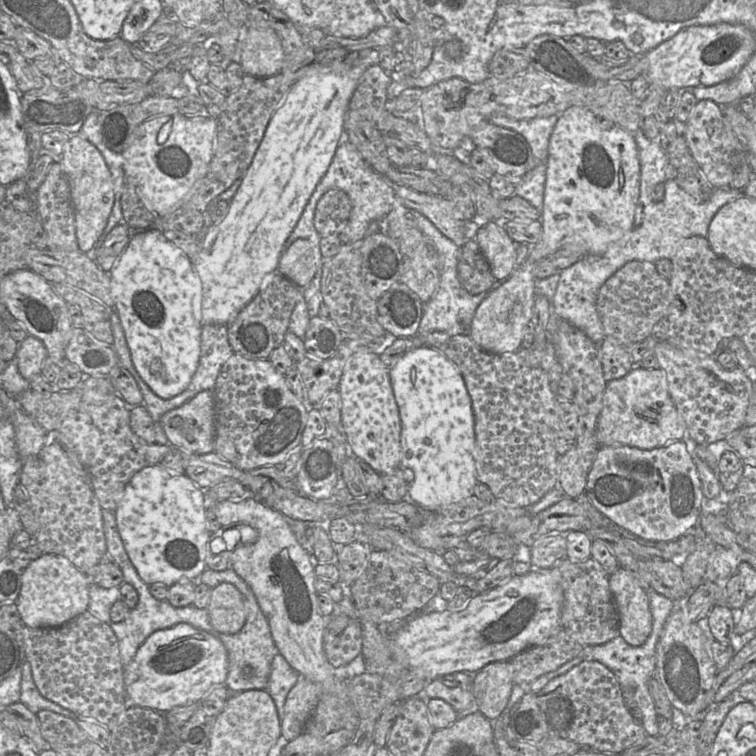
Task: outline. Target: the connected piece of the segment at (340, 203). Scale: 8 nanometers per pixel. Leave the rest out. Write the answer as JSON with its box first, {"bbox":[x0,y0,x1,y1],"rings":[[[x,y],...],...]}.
{"bbox":[314,188,352,237],"rings":[[[332,188],[319,199],[314,225],[321,237],[340,234],[348,225],[352,212],[349,196],[339,188]]]}

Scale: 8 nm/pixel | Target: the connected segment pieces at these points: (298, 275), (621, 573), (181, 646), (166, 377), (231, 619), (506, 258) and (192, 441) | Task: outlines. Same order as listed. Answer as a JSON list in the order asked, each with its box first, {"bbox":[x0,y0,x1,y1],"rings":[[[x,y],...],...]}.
[{"bbox":[277,238,318,288],"rings":[[[300,238],[282,251],[277,273],[286,277],[296,286],[304,288],[314,278],[317,270],[318,264],[310,241]]]},{"bbox":[609,567,652,647],"rings":[[[622,567],[610,575],[609,585],[619,614],[620,635],[633,647],[643,645],[652,631],[646,591]]]},{"bbox":[124,623,228,714],"rings":[[[186,623],[153,632],[138,648],[132,661],[124,668],[124,684],[129,704],[150,708],[162,714],[171,709],[199,702],[212,688],[225,684],[228,653],[215,636]]]},{"bbox":[109,228,202,398],"rings":[[[156,228],[135,232],[109,273],[114,310],[124,330],[132,362],[143,381],[160,398],[182,393],[195,374],[201,352],[202,282],[189,257]]]},{"bbox":[207,583,246,634],"rings":[[[232,583],[213,588],[207,611],[212,626],[220,633],[235,634],[246,622],[243,595]]]},{"bbox":[475,221,516,281],"rings":[[[490,221],[478,228],[475,237],[489,263],[496,281],[505,281],[516,269],[516,243],[509,237],[500,221]]]},{"bbox":[160,390,216,452],"rings":[[[214,390],[201,391],[192,399],[164,413],[160,419],[170,445],[182,452],[214,452],[216,403]]]}]

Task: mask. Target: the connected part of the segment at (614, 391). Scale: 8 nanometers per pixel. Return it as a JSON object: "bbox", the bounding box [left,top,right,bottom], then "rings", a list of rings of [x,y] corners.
{"bbox":[596,366,686,450],"rings":[[[634,366],[625,376],[607,382],[596,428],[600,446],[627,445],[650,450],[679,442],[685,436],[686,424],[669,394],[663,369]]]}

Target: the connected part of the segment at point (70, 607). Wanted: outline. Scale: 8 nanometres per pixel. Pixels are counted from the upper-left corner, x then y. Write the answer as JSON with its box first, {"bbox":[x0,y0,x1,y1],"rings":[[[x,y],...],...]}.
{"bbox":[16,553,90,628],"rings":[[[43,553],[22,571],[22,584],[16,600],[24,625],[31,628],[61,627],[88,610],[90,581],[67,558]]]}

